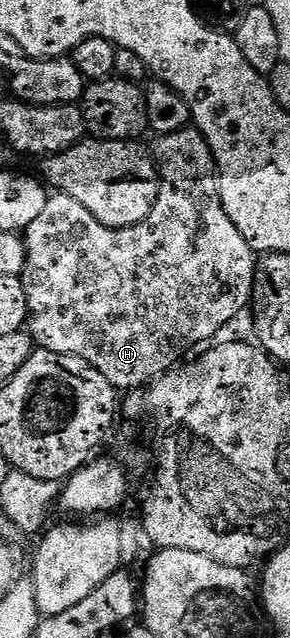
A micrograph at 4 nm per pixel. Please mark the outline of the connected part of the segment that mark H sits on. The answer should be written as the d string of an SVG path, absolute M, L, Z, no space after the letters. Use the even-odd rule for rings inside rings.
M188 127L176 133L160 136L155 145L153 160L159 170L159 198L153 211L146 221L128 229L105 231L103 225L85 207L77 203L69 195L56 192L48 196L45 211L29 223L25 230L27 242L27 266L21 278L23 290L27 296L27 324L26 332L30 333L32 342L38 348L48 349L61 355L73 355L85 359L90 365L101 371L105 379L119 391L139 391L151 384L156 377L171 372L184 360L183 352L199 345L202 341L210 342L243 308L252 304L251 292L255 286L255 271L257 268L257 254L245 243L245 235L237 229L233 219L229 217L223 206L221 191L219 190L219 170L215 163L215 156L206 138L194 127Z

